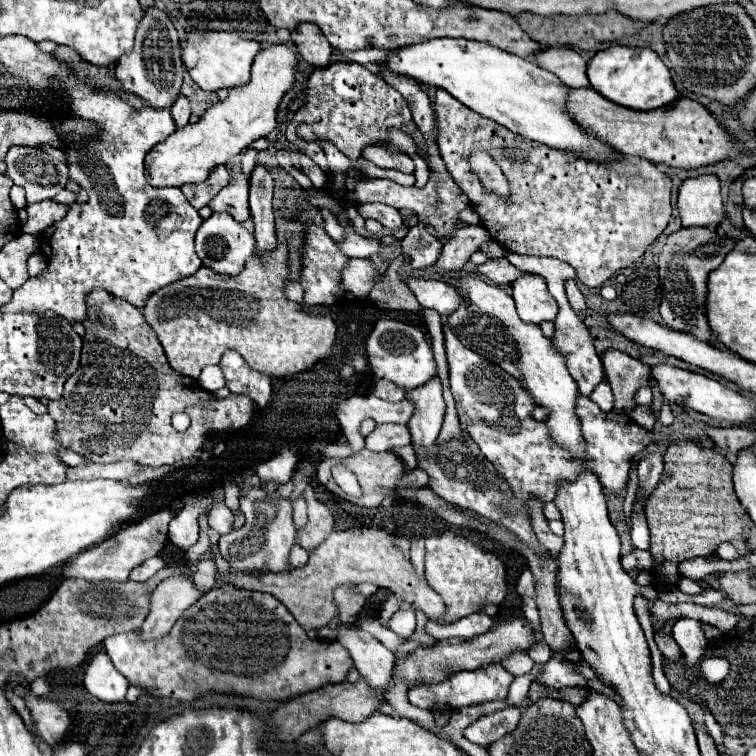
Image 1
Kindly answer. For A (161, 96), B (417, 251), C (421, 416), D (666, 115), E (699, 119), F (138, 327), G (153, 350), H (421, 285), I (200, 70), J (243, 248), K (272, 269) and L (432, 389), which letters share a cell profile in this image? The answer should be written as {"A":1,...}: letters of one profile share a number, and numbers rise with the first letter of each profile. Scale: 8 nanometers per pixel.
{"A":1,"B":2,"C":3,"D":4,"E":4,"F":5,"G":5,"H":6,"I":7,"J":8,"K":9,"L":3}

